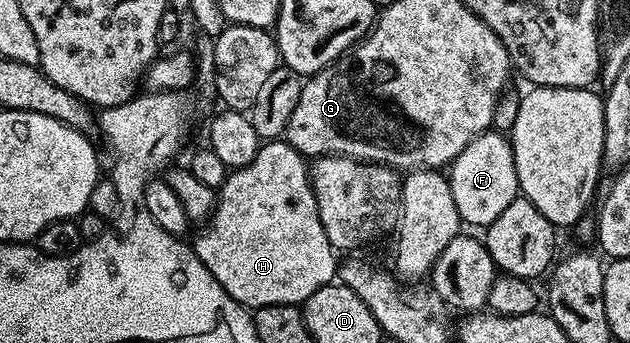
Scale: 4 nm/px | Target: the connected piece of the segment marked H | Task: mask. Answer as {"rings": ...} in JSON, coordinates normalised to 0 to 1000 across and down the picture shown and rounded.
{"rings":[[[449,402],[414,414],[413,440],[403,458],[403,469],[397,469],[397,481],[363,496],[359,528],[346,551],[343,606],[337,636],[330,641],[319,673],[324,676],[313,691],[311,708],[308,706],[311,746],[321,761],[321,773],[327,773],[327,784],[333,784],[340,819],[346,819],[346,831],[352,831],[352,843],[359,843],[359,854],[365,854],[365,866],[371,866],[371,878],[378,878],[395,901],[422,889],[479,889],[498,851],[535,810],[537,743],[527,706],[517,691],[517,668],[511,668],[511,633],[505,633],[505,586],[495,560],[490,478],[486,472],[484,455],[468,440],[459,417],[452,417]]]}

